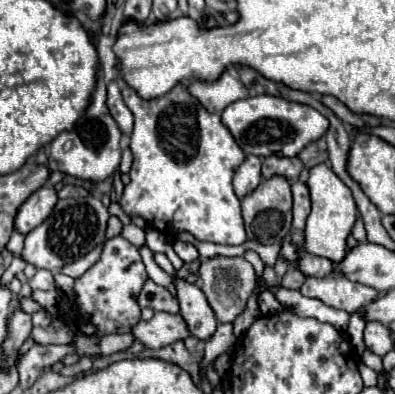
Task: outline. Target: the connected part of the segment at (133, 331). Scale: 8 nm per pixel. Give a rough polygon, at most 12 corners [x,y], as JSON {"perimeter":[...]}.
{"perimeter":[[156,313],[152,321],[130,327],[148,349],[186,339],[180,315]]}

